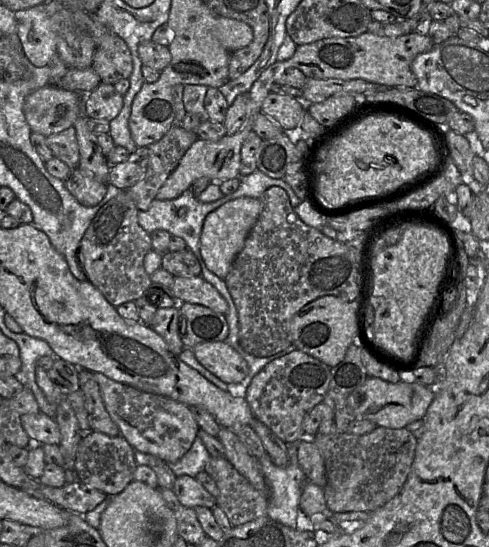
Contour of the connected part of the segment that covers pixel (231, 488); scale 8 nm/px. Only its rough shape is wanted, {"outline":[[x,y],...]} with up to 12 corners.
{"outline":[[225,457],[204,471],[233,527],[267,516],[268,496]]}

